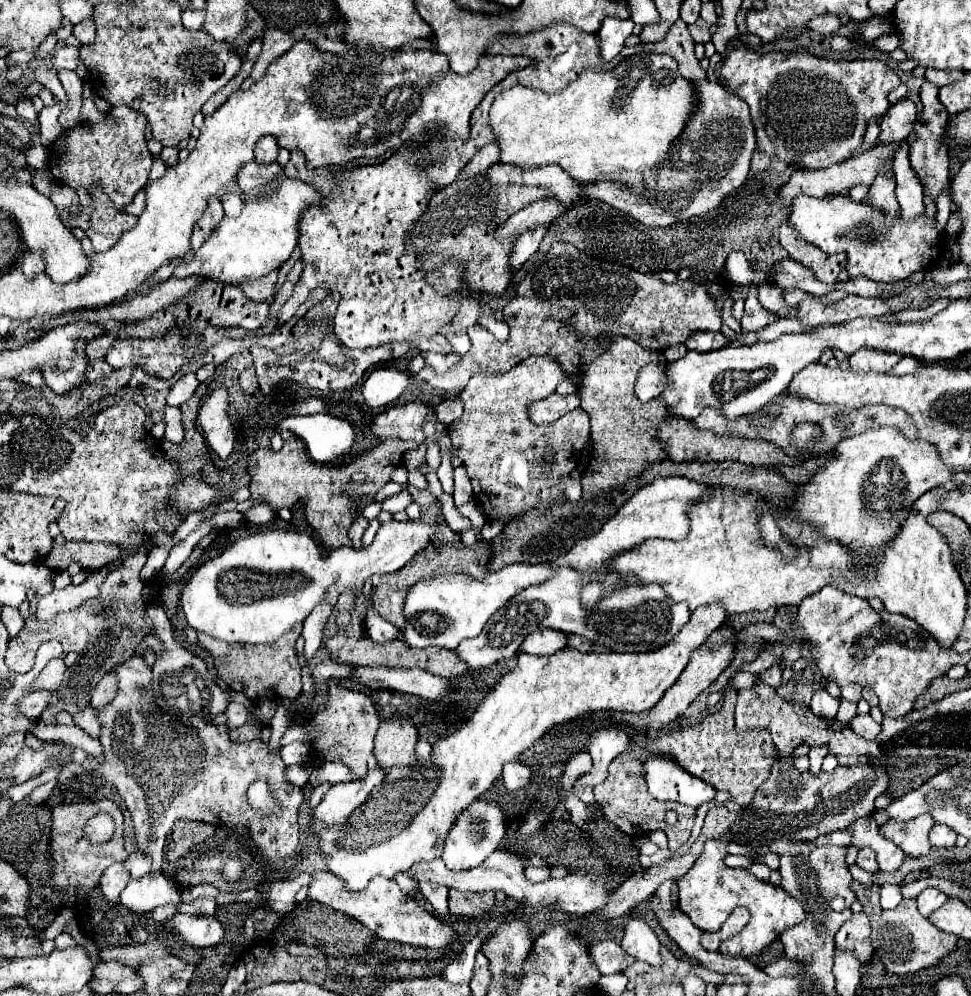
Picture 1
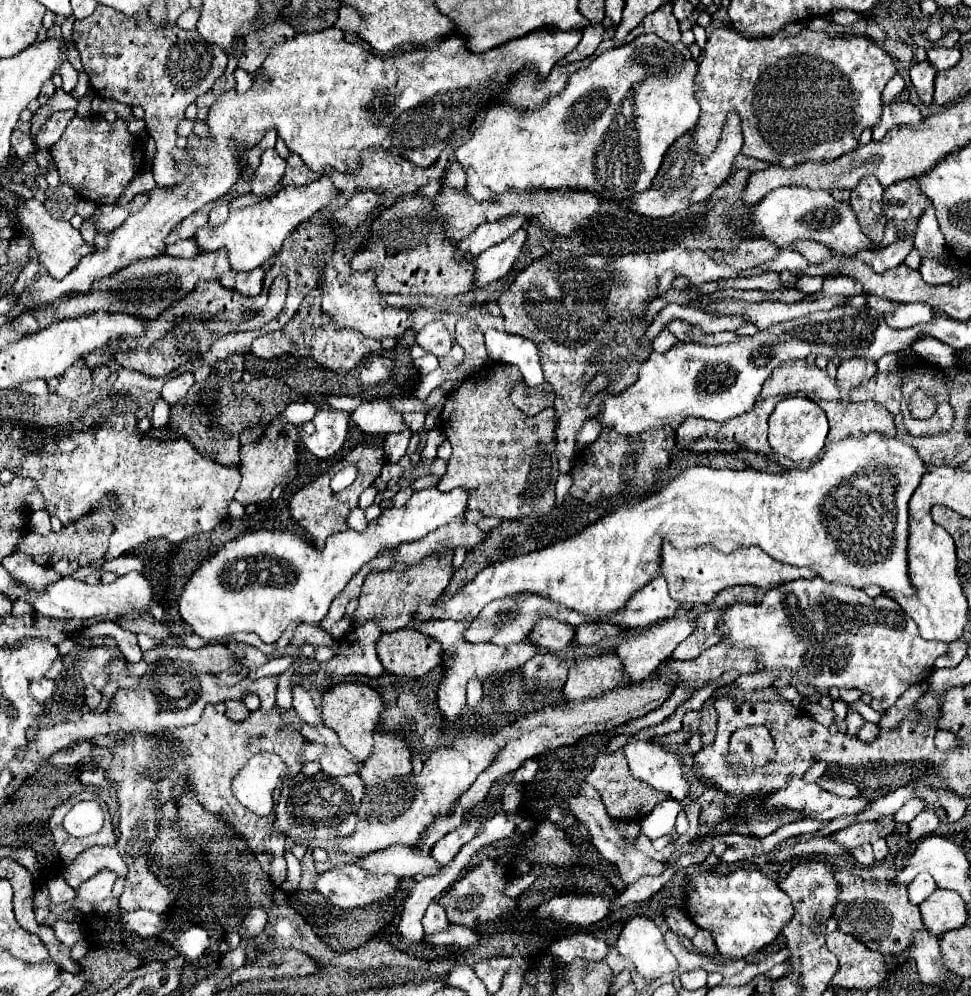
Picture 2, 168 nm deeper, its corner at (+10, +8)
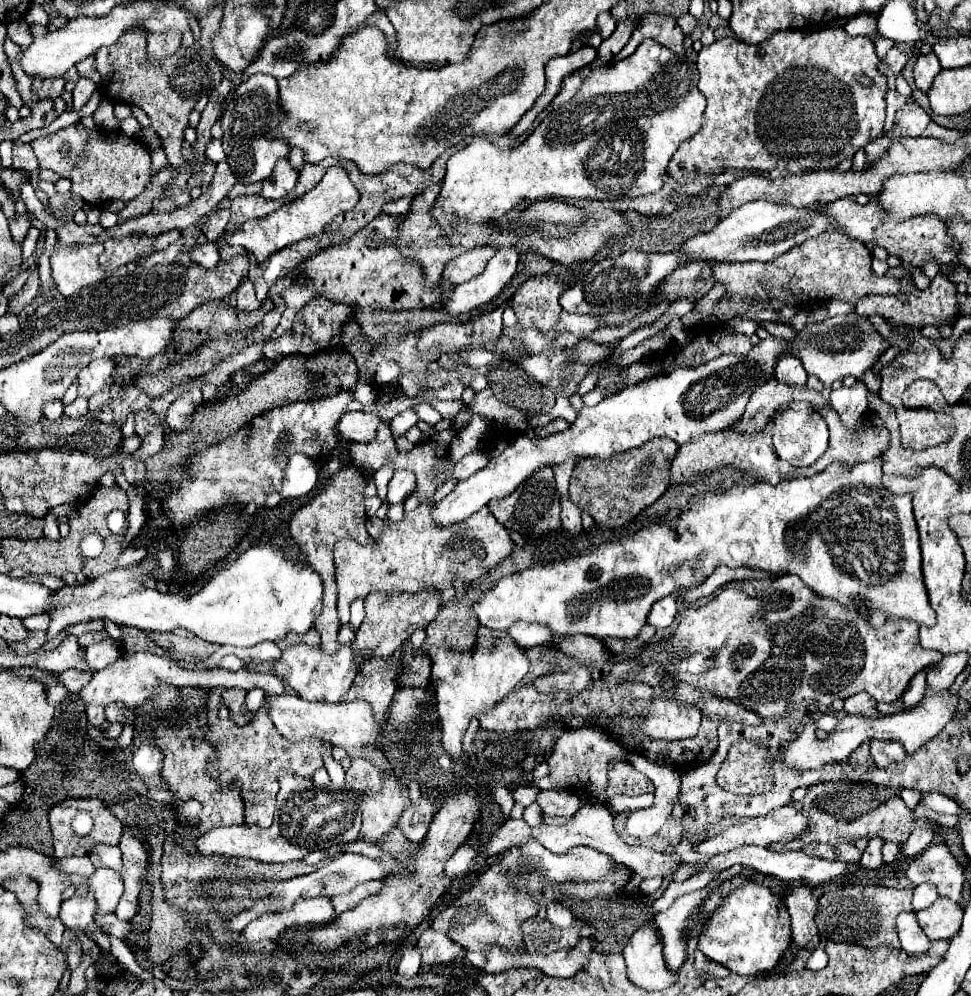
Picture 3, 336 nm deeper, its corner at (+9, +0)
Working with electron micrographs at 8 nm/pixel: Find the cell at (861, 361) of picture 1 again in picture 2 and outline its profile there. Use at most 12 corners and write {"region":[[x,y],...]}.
{"region":[[854,357],[838,365],[842,393],[868,381],[876,361]]}

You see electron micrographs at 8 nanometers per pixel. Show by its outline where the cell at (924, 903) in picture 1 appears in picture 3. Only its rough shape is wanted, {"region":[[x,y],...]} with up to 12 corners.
{"region":[[917,885],[913,909],[931,907],[937,897],[935,885]]}

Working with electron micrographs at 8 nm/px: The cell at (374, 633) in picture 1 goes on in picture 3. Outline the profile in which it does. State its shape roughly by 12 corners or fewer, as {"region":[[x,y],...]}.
{"region":[[301,643],[273,661],[299,697],[349,703],[359,665],[351,645],[335,655]]}

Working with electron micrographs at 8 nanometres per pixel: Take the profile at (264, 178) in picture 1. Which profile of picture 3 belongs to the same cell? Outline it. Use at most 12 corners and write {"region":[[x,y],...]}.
{"region":[[287,159],[275,165],[261,195],[281,199],[293,191],[299,171]]}

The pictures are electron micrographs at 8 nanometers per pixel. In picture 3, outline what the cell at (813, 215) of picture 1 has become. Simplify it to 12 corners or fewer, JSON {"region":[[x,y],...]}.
{"region":[[751,201],[681,261],[773,261],[827,231],[813,209]]}

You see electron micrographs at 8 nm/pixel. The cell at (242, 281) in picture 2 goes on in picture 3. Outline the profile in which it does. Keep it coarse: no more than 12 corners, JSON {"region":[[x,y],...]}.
{"region":[[245,279],[237,289],[237,309],[255,311],[261,303],[253,283]]}

